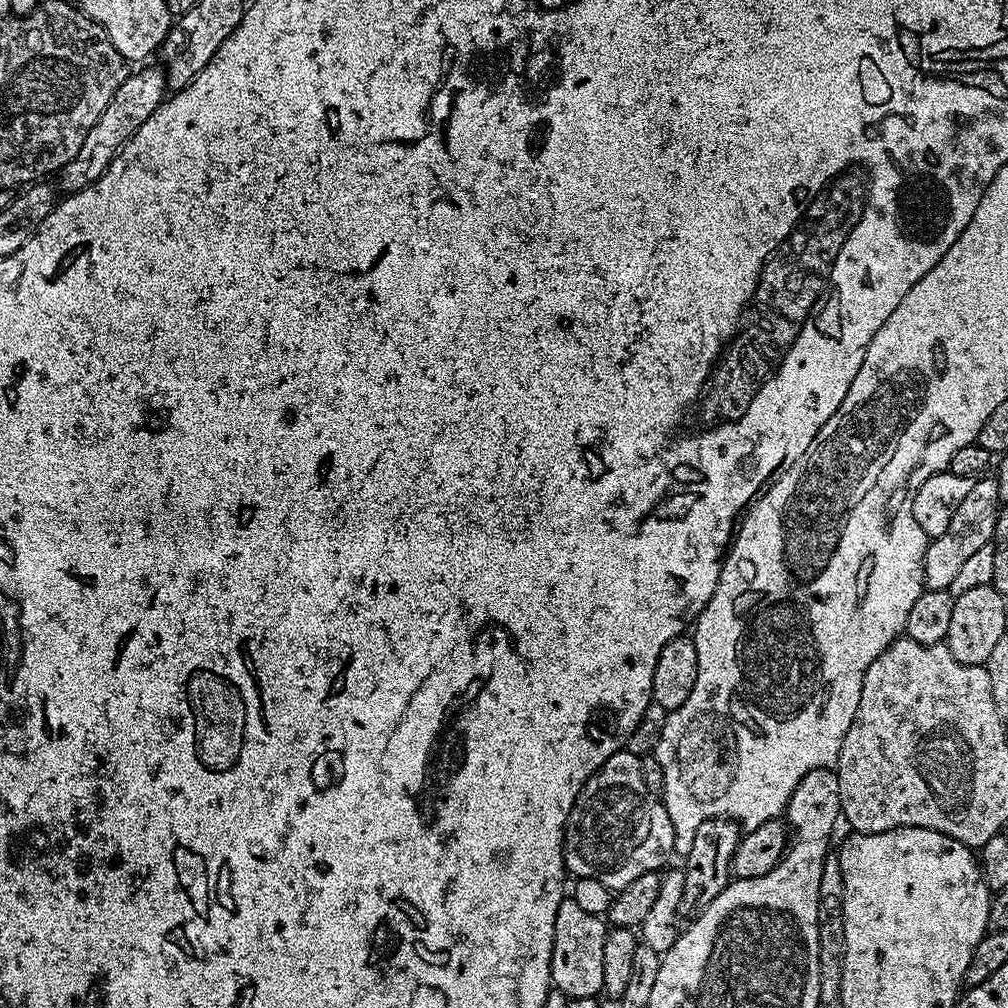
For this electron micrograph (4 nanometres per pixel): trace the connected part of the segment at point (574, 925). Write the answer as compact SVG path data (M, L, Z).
M564 899L558 906L558 916L554 918L554 950L550 962L553 989L561 991L569 1000L599 997L604 990L602 950L607 937L608 928L601 917L586 914L578 902Z

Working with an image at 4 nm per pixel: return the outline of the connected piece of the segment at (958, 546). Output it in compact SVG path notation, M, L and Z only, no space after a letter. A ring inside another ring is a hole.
M980 478L975 481L970 490L970 494L966 494L966 498L962 498L962 506L958 506L958 510L954 510L954 518L950 518L950 526L946 530L946 534L935 537L929 543L926 554L924 555L924 586L929 588L951 589L954 577L958 574L958 570L964 563L974 555L977 550L982 550L982 546L992 544L996 535L996 518L1000 515L1002 499L999 494L999 486L995 479L984 480L988 478Z

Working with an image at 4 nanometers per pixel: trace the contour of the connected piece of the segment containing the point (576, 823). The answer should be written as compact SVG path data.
M629 750L616 752L578 794L564 827L564 866L573 877L598 878L602 886L619 890L630 886L634 878L642 878L642 874L660 872L669 863L668 855L673 855L676 847L674 826L663 799L646 786L640 762L641 757Z

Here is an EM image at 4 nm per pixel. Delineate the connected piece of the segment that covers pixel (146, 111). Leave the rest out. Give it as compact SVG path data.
M163 67L144 68L141 72L129 71L122 86L118 86L117 92L114 93L110 106L102 110L102 118L98 118L98 122L90 126L90 134L86 134L82 142L82 150L78 150L78 154L74 154L74 158L70 158L70 162L66 162L66 166L60 169L59 187L61 189L64 187L63 191L71 194L86 190L86 186L98 182L98 178L102 178L102 174L124 144L140 129L142 122L146 122L146 118L150 118L150 114L154 114L154 110L160 108L165 99L166 81Z

